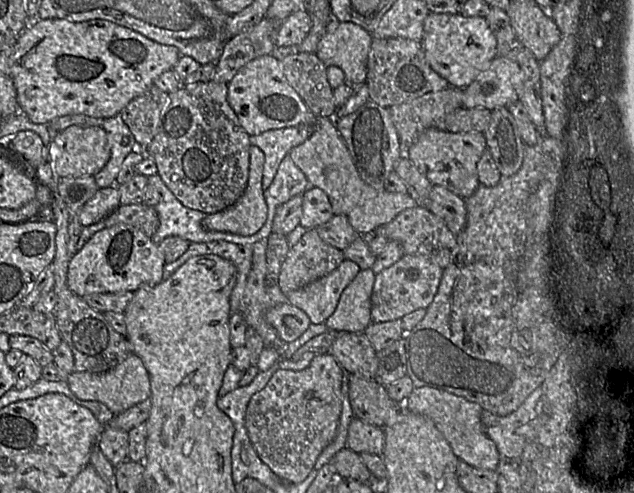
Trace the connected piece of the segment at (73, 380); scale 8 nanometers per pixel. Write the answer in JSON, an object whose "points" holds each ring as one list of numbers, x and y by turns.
{"points":[[135,353,114,368,100,373,78,372,70,373,66,382,71,392,81,400,98,401,104,404,115,415,150,398,151,388,149,374,143,361]]}

